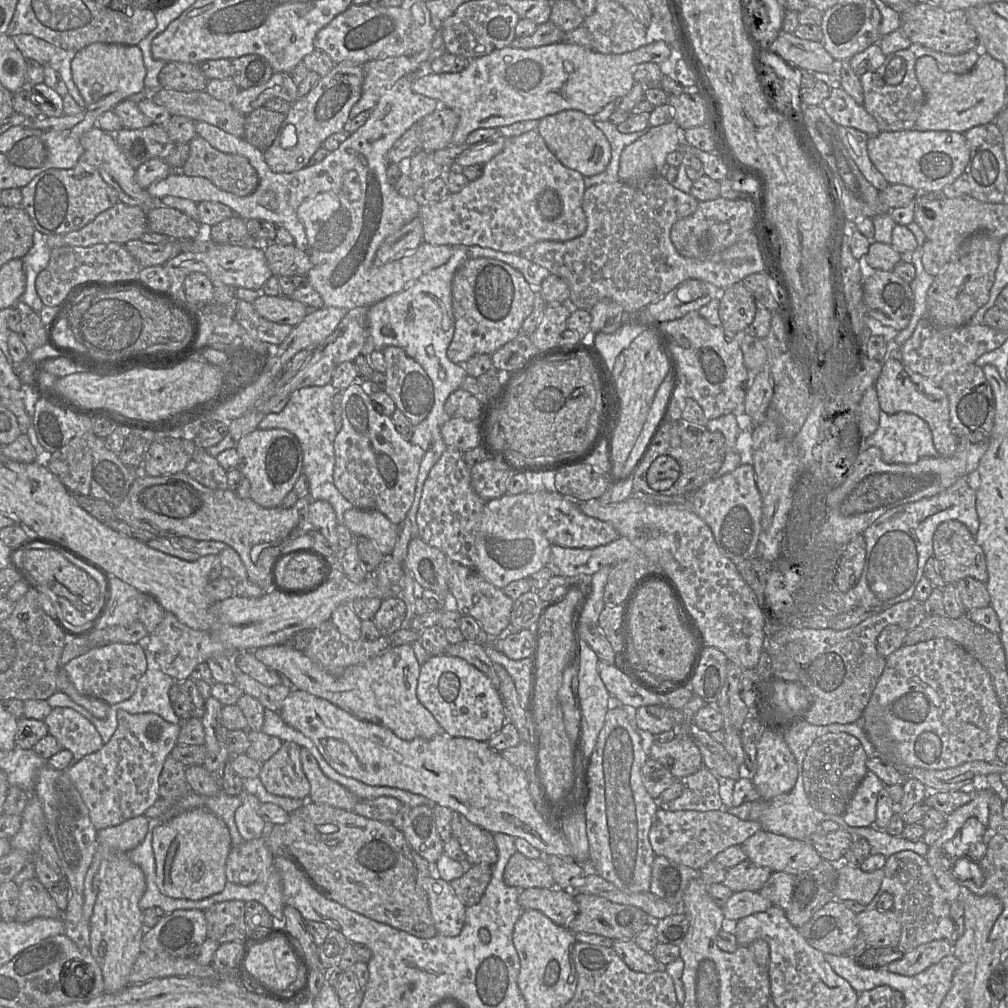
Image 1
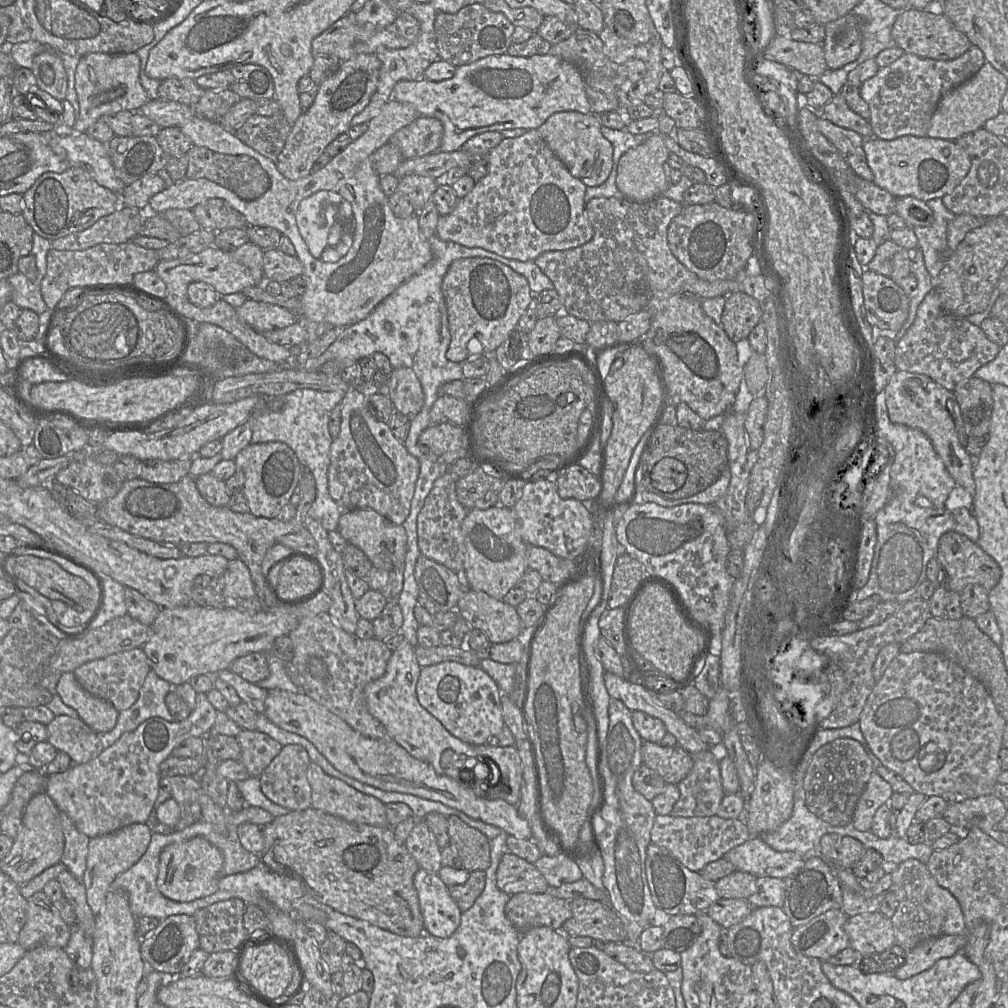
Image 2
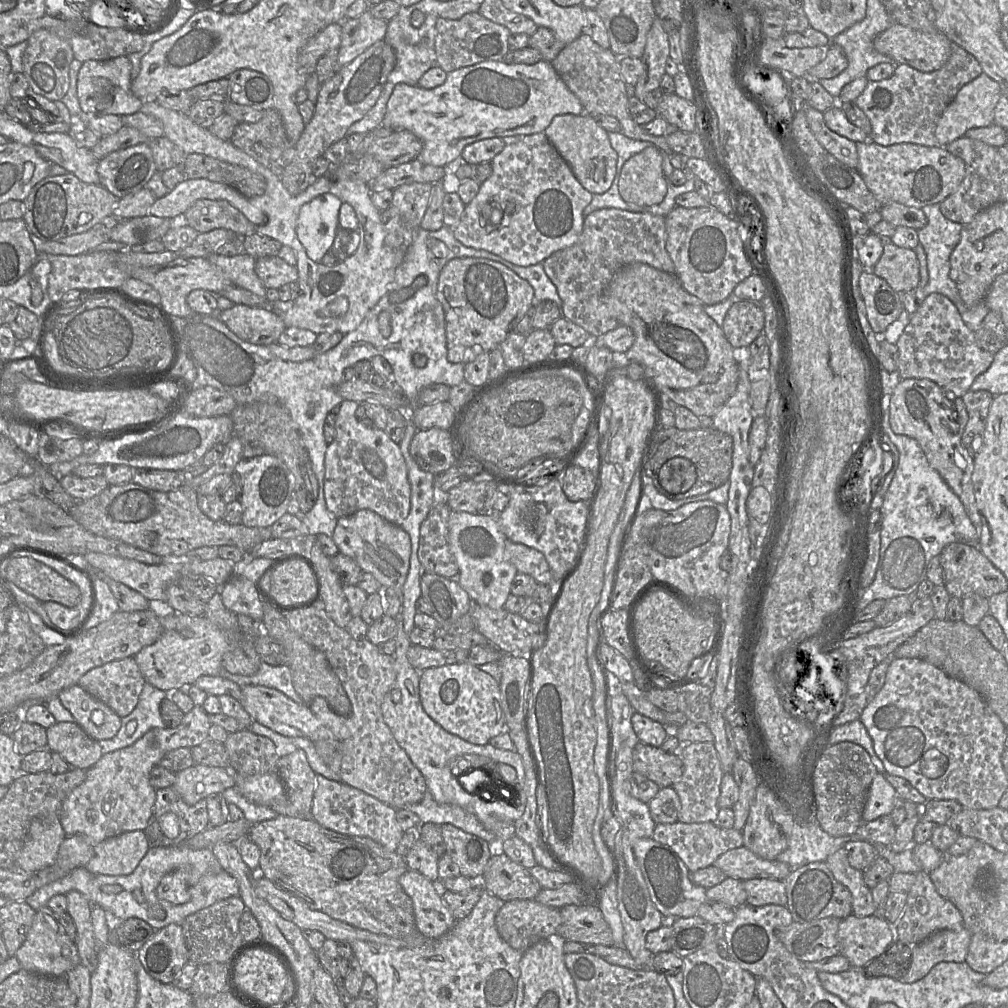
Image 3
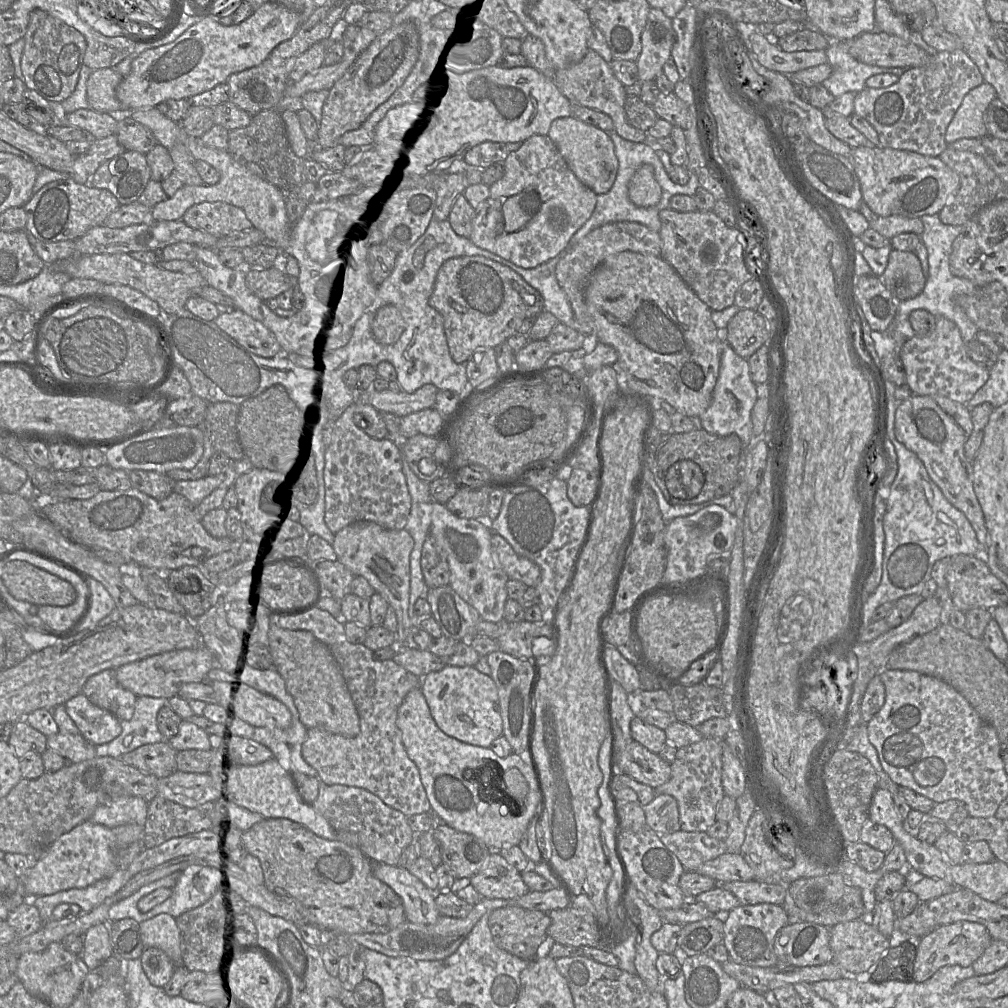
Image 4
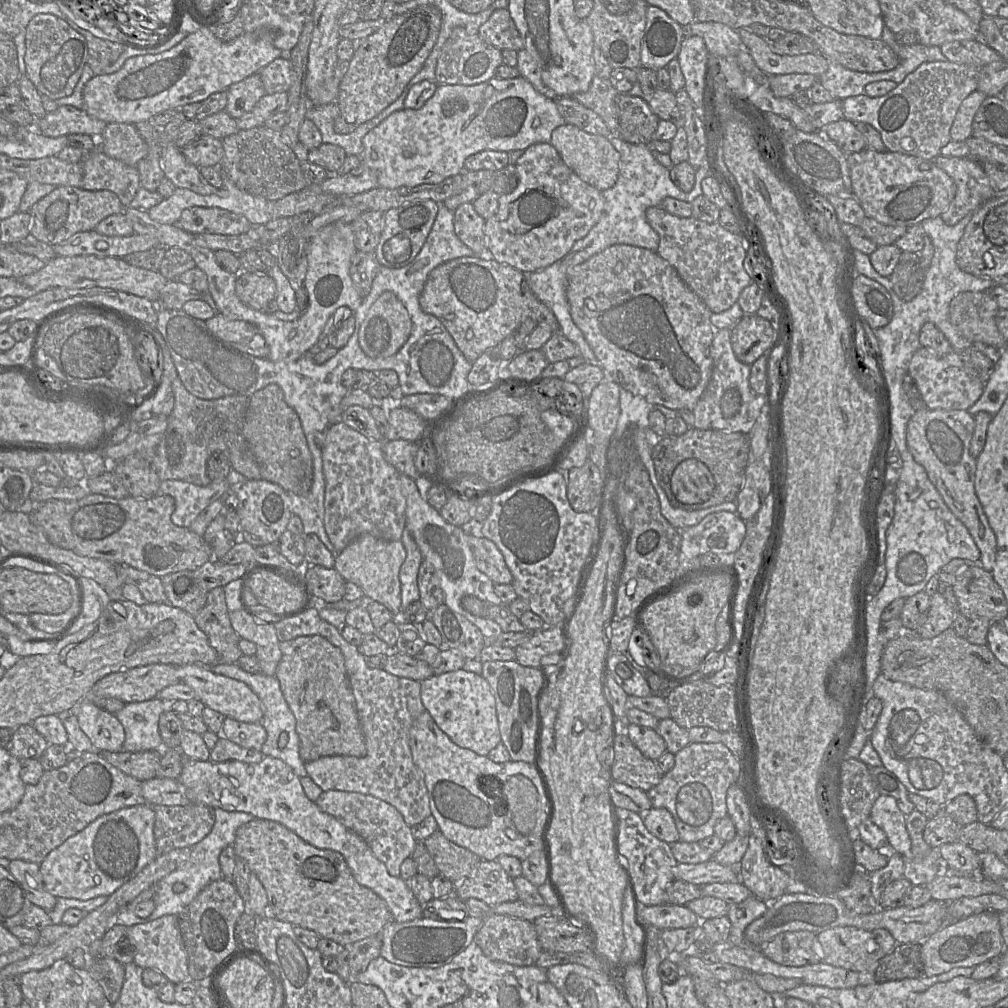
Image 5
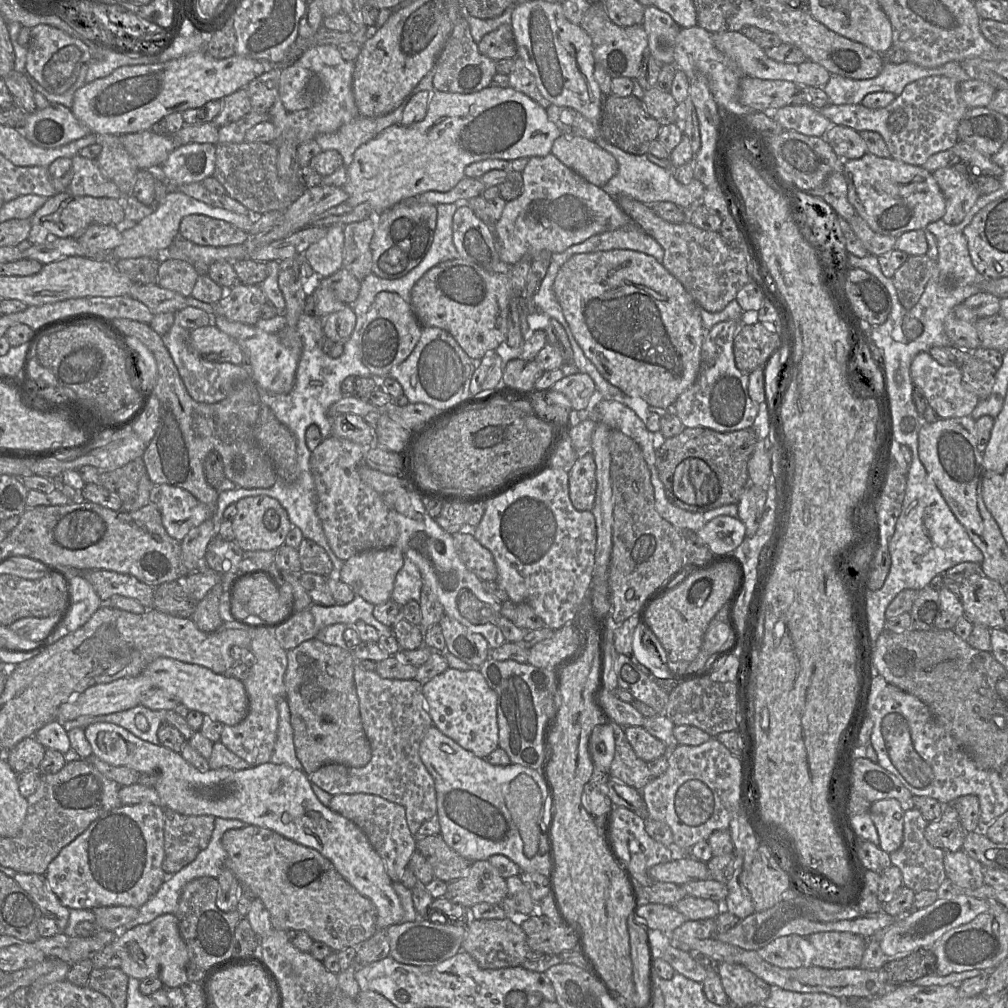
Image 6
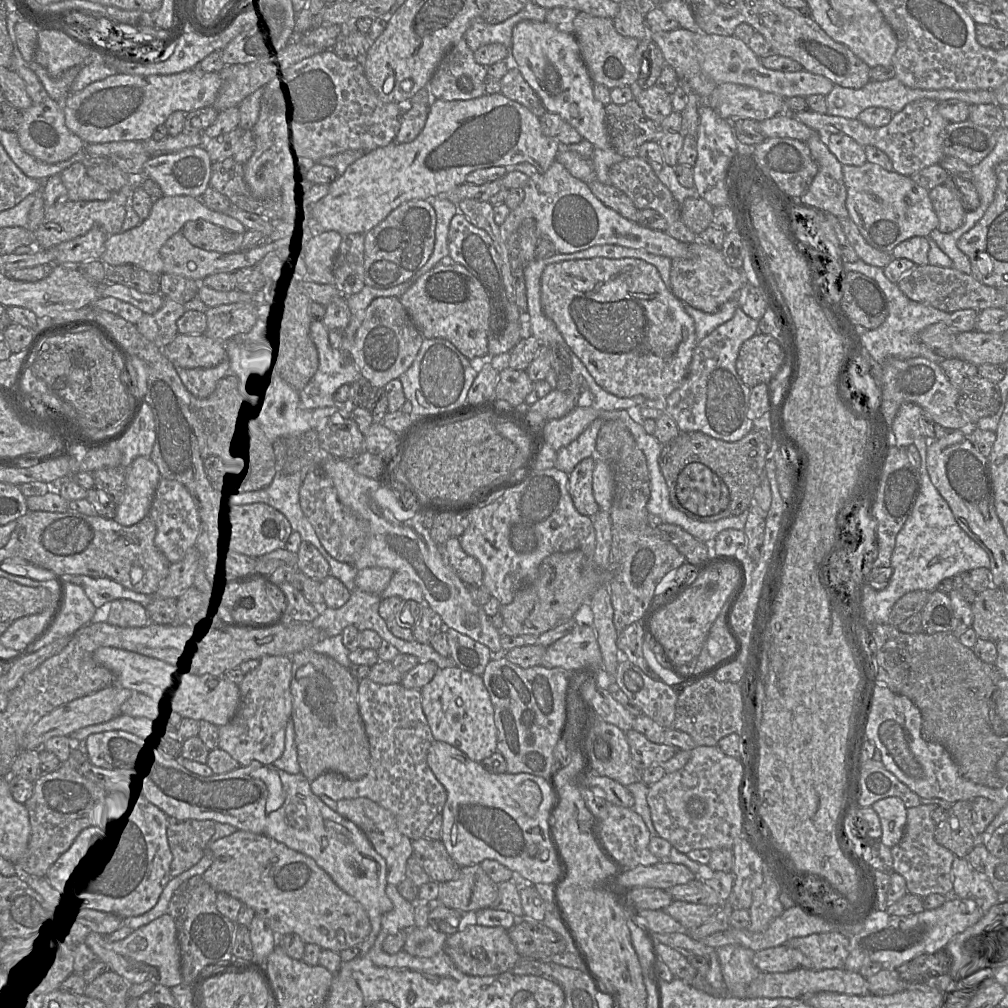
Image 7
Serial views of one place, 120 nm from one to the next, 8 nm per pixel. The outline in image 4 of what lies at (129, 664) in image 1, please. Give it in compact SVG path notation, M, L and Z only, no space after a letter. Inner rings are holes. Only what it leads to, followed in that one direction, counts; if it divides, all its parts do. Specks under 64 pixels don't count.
M107 669L88 678L83 686L82 693L96 706L115 715L120 721L130 720L135 711L137 696L122 687L116 679L115 669Z

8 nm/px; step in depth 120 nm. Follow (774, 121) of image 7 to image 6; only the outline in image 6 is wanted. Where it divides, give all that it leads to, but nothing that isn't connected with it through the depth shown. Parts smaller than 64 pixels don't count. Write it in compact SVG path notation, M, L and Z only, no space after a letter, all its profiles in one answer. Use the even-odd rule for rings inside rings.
M790 104L771 114L784 130L793 130L807 136L823 137L833 125L812 105Z

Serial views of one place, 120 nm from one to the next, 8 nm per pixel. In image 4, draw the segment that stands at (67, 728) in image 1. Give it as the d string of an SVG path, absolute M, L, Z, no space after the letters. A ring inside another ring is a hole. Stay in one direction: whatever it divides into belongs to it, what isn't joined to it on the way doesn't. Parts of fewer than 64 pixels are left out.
M59 731L47 736L48 749L63 756L68 763L79 763L98 757L96 746L81 734L66 734Z

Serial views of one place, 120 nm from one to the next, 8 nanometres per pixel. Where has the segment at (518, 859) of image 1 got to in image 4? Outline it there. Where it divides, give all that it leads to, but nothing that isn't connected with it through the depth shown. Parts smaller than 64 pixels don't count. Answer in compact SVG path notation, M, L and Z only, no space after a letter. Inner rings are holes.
M492 851L480 871L470 878L470 884L482 898L514 899L529 891L521 873L500 852Z

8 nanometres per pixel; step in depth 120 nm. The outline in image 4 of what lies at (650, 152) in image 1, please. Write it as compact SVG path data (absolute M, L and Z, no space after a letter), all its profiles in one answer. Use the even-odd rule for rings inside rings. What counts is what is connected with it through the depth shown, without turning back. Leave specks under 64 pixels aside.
M650 164L641 165L628 183L630 201L643 208L657 205L662 197L662 188L655 179L654 167Z

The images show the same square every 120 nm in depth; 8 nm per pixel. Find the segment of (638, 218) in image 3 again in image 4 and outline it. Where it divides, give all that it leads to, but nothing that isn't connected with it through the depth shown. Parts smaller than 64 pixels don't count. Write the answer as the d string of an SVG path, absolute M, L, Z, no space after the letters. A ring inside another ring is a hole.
M621 221L604 224L580 239L557 263L556 278L567 295L575 319L579 323L580 332L584 335L596 335L596 327L585 301L585 288L589 278L605 258L624 251L660 256L661 239L659 232L637 222Z

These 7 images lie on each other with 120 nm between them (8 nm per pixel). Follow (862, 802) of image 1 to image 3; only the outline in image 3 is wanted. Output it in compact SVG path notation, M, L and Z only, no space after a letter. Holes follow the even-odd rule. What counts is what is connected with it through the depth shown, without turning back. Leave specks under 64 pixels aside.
M877 773L868 792L862 814L863 822L871 822L881 816L890 815L896 799L896 790L882 774Z

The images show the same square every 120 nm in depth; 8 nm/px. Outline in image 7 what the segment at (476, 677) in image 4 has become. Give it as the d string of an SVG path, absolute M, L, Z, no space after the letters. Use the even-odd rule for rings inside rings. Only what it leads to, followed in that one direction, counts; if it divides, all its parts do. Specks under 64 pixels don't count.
M457 666L438 669L420 691L422 709L435 740L458 748L478 763L497 751L494 708L482 676Z

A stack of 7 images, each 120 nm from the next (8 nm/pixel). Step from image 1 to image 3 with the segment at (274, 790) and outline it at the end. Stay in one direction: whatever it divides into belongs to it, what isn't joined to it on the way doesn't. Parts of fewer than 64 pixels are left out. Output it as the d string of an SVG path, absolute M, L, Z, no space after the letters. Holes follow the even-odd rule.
M302 749L280 757L274 770L285 787L285 798L271 809L278 815L311 817L317 774L310 767Z

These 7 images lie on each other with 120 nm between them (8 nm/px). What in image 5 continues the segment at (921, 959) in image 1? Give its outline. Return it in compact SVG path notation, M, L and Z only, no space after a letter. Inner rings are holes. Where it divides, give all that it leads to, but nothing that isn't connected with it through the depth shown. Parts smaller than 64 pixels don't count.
M983 911L961 919L932 934L921 944L923 976L932 977L955 967L975 967L1005 949L1001 935L998 912Z

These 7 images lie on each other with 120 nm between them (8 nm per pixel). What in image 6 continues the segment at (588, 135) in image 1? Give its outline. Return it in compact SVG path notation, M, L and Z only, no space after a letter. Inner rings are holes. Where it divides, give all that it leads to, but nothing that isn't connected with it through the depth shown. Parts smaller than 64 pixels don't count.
M561 134L551 153L589 183L603 187L618 171L616 159L596 142Z

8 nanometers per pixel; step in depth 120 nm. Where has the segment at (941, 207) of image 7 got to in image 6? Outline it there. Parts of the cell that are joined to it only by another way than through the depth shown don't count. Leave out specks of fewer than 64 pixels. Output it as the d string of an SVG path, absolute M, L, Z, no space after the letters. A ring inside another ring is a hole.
M953 167L940 168L933 176L946 202L942 220L947 225L959 224L981 196L979 191Z

